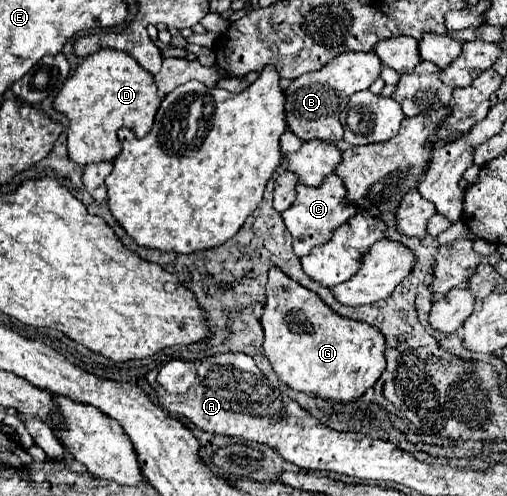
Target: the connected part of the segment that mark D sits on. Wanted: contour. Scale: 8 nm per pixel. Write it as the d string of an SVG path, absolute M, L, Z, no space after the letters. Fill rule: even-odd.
M103 49L87 55L55 97L55 107L67 113L71 121L67 149L69 157L79 165L113 161L121 151L121 141L117 137L121 127L133 129L139 139L145 137L153 127L159 105L161 95L153 75L143 69L133 55L115 49Z

